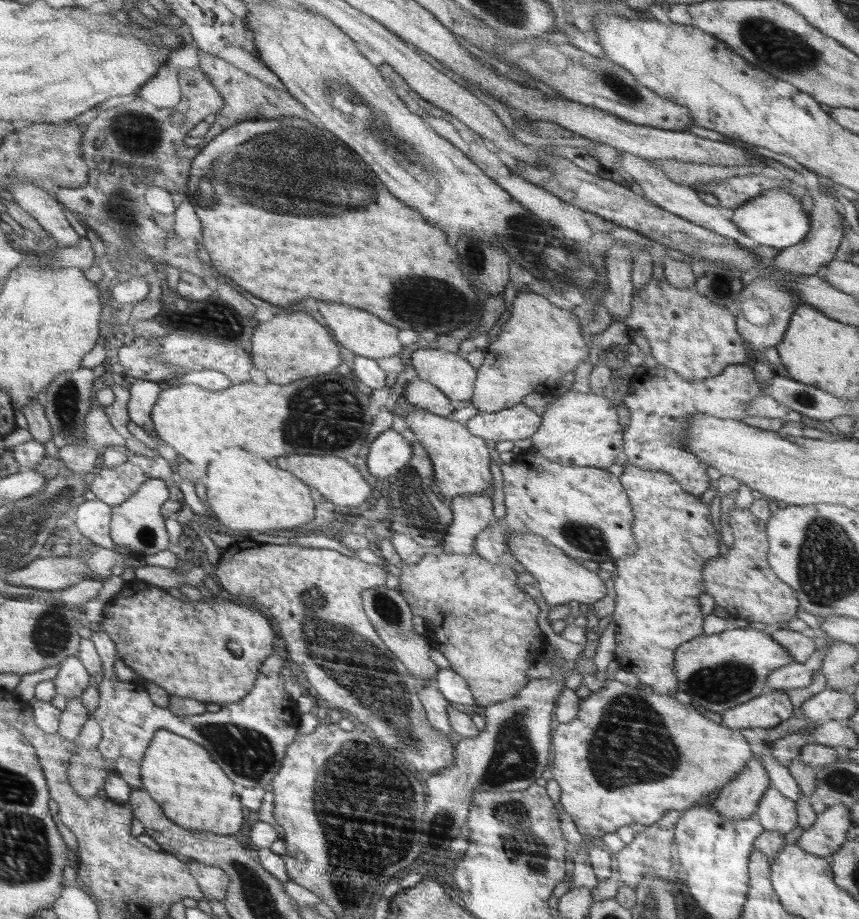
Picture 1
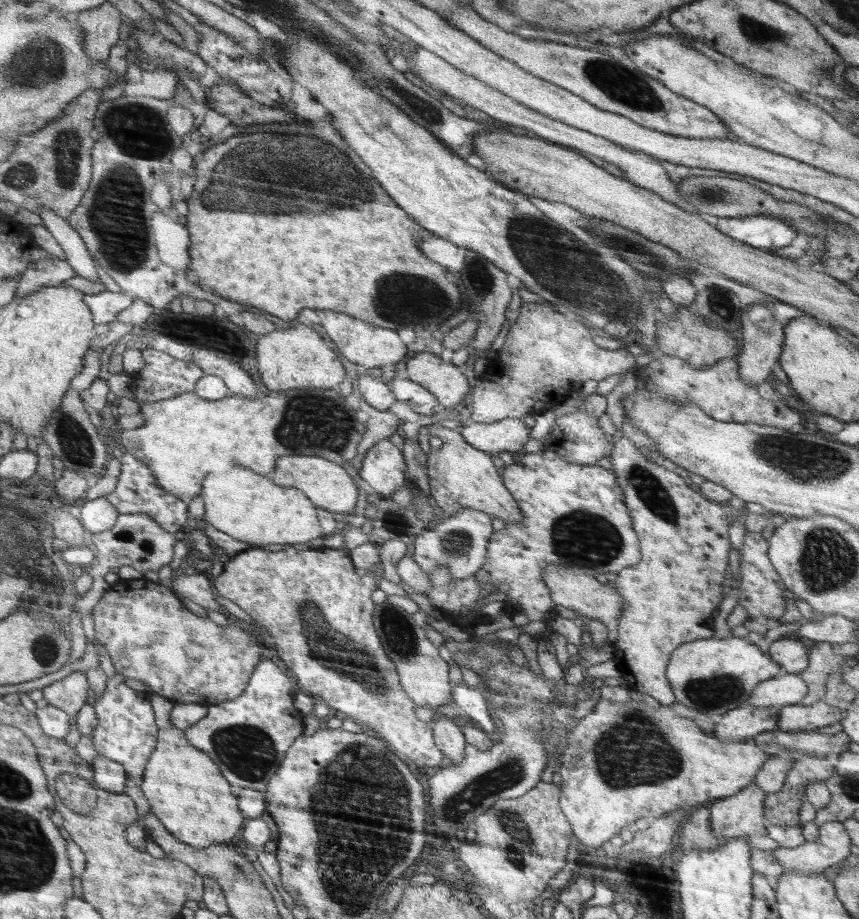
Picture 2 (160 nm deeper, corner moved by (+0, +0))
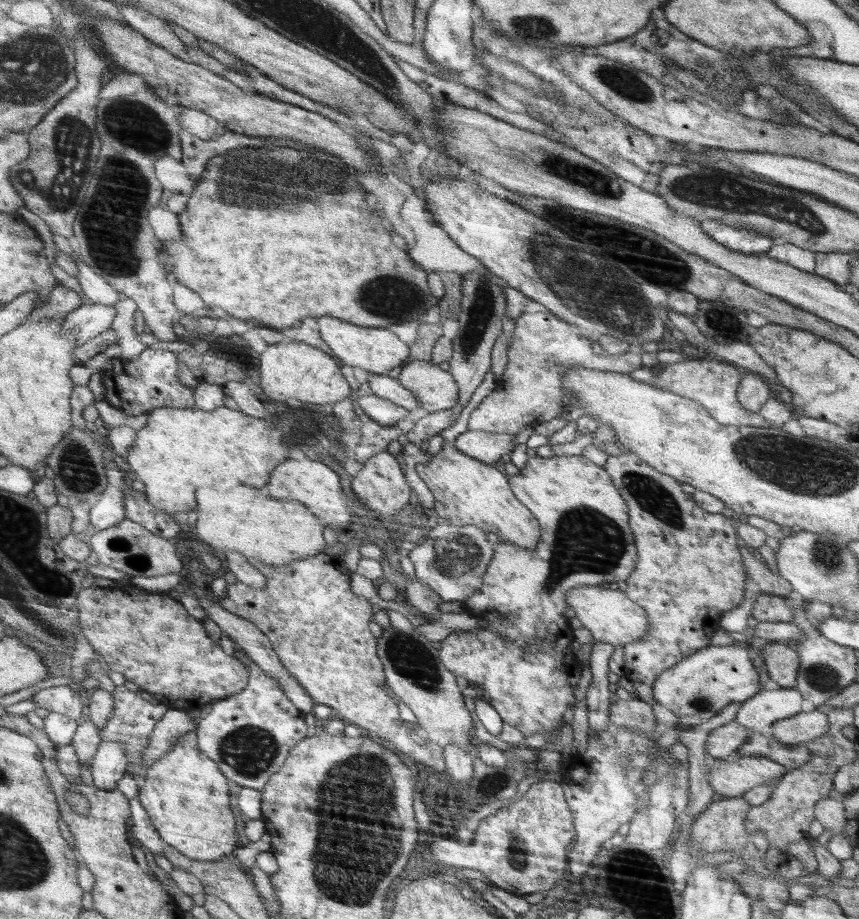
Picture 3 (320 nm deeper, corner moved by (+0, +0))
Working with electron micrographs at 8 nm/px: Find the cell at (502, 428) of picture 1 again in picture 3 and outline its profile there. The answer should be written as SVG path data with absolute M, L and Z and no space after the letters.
M482 430L466 431L459 435L454 445L457 450L482 462L497 462L503 454L511 454L516 446L514 434L496 434Z

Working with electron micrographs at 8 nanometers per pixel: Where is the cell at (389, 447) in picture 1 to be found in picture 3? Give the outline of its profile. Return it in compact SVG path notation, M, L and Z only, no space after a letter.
M379 452L376 456L363 463L363 468L351 480L352 490L356 494L356 498L374 510L377 518L393 518L402 509L405 508L410 500L410 488L404 480L404 472L400 468L400 464L396 462L396 458L388 452Z

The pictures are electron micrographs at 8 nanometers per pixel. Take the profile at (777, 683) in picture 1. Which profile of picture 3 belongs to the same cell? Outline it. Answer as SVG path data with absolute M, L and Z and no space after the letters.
M769 685L760 694L741 703L735 716L740 726L745 726L752 735L763 735L777 720L794 716L806 708L801 691Z

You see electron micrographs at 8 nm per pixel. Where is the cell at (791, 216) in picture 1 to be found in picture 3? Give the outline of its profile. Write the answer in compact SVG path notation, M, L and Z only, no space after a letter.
M712 219L701 221L700 226L706 234L722 243L722 246L728 246L730 250L742 254L766 254L774 246L773 239L768 234L762 234L755 228L730 226Z

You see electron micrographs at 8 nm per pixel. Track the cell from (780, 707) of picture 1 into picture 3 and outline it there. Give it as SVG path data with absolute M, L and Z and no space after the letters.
M735 720L712 731L707 737L708 756L724 759L737 752L749 739L750 731Z

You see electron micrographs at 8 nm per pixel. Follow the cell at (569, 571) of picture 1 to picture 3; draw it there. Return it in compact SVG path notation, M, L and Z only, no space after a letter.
M599 585L579 586L569 590L565 598L583 627L590 630L593 642L607 642L614 647L624 646L638 642L649 632L649 617L646 611L620 589L602 589Z

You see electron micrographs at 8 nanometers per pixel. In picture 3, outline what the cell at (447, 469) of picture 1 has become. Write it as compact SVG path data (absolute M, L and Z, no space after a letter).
M444 440L441 451L430 462L418 463L415 472L431 490L435 498L433 509L445 522L480 526L486 534L496 534L500 541L510 541L522 550L532 550L541 541L540 523L513 493L509 478L481 459L457 450L454 443Z

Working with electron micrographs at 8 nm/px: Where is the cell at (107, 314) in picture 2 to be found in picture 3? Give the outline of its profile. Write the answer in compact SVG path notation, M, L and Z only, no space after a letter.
M91 302L90 305L82 304L66 316L62 335L76 330L78 332L76 346L79 347L88 339L92 339L110 329L114 318L116 318L114 306Z

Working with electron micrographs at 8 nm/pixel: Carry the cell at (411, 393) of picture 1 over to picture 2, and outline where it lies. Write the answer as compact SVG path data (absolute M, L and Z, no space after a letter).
M394 377L388 386L396 401L408 405L419 415L425 414L434 417L434 408L440 405L440 402L432 393L426 391L421 383L412 382L407 378Z

